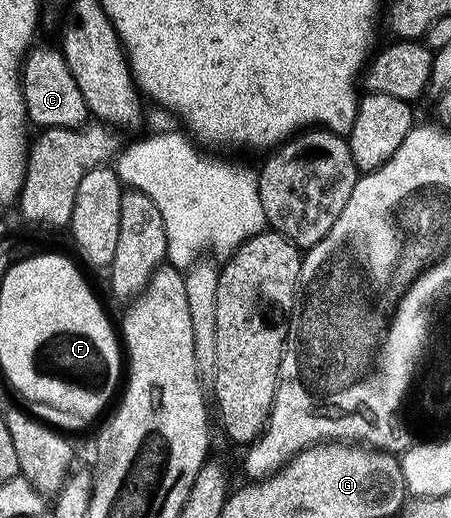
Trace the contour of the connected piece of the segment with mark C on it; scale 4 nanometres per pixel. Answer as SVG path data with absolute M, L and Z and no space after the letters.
M33 45L24 59L21 70L23 80L24 106L27 108L27 119L38 128L70 127L76 129L89 119L89 112L82 92L70 73L63 54L57 47Z

